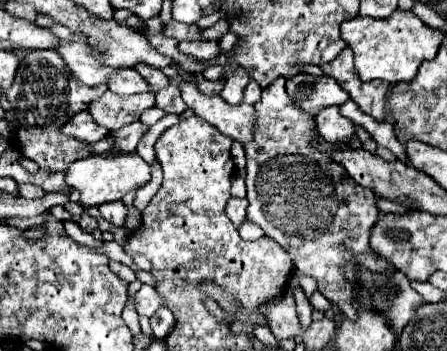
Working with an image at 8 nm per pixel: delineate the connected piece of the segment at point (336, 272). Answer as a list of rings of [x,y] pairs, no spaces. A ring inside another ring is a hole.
[[[278,77],[268,89],[262,91],[260,101],[254,105],[256,109],[256,125],[254,125],[254,139],[244,145],[246,151],[246,187],[248,187],[248,219],[258,223],[264,233],[274,239],[282,249],[288,251],[288,255],[294,261],[294,267],[308,277],[314,277],[318,283],[318,291],[334,305],[338,307],[350,321],[358,319],[358,309],[352,307],[354,301],[370,309],[378,315],[382,315],[394,335],[400,335],[400,331],[406,327],[406,323],[414,317],[416,309],[424,303],[424,299],[410,287],[410,279],[398,271],[370,271],[366,267],[354,265],[356,281],[348,281],[344,277],[348,261],[344,259],[346,251],[352,251],[354,255],[370,251],[368,239],[370,239],[370,227],[378,219],[378,207],[374,205],[374,191],[360,187],[352,179],[338,179],[346,177],[346,171],[342,165],[334,163],[330,159],[332,143],[328,143],[318,133],[314,119],[306,117],[304,111],[296,109],[292,101],[288,101],[286,89],[284,89],[284,77]]]

